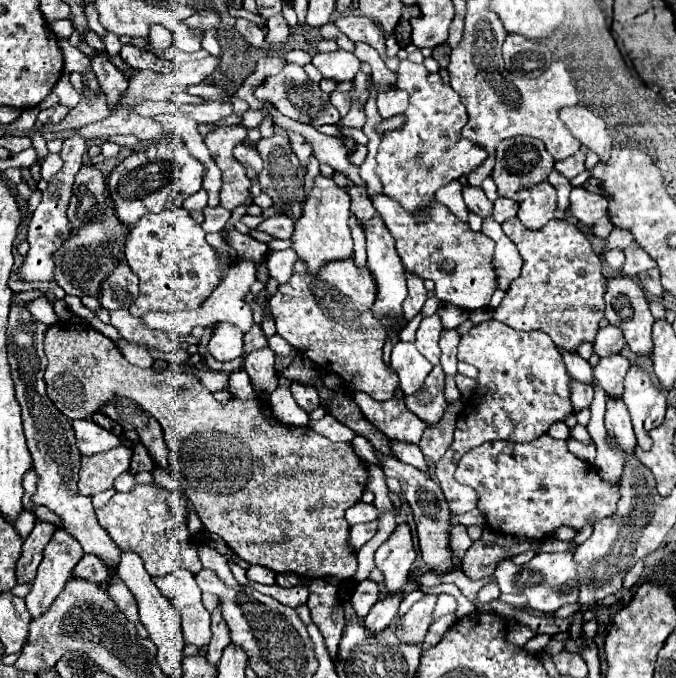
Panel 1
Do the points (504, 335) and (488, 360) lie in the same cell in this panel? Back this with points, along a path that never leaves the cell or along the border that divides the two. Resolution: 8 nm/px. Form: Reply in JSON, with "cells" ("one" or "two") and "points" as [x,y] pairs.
{"cells":"one","points":[[496,348]]}

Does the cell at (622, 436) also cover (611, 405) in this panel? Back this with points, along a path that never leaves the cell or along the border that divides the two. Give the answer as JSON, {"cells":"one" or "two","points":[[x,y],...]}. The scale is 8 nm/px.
{"cells":"one","points":[[617,421]]}

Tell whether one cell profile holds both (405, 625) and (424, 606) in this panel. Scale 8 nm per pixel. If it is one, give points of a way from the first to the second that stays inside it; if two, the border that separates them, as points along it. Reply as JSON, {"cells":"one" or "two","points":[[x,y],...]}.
{"cells":"one","points":[[413,615]]}

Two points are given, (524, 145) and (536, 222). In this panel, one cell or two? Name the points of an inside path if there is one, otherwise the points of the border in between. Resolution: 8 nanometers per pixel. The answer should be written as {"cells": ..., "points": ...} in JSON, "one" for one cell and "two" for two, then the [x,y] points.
{"cells":"two","points":[[519,203],[522,203],[529,196],[532,186],[535,186],[540,182],[548,181]]}

